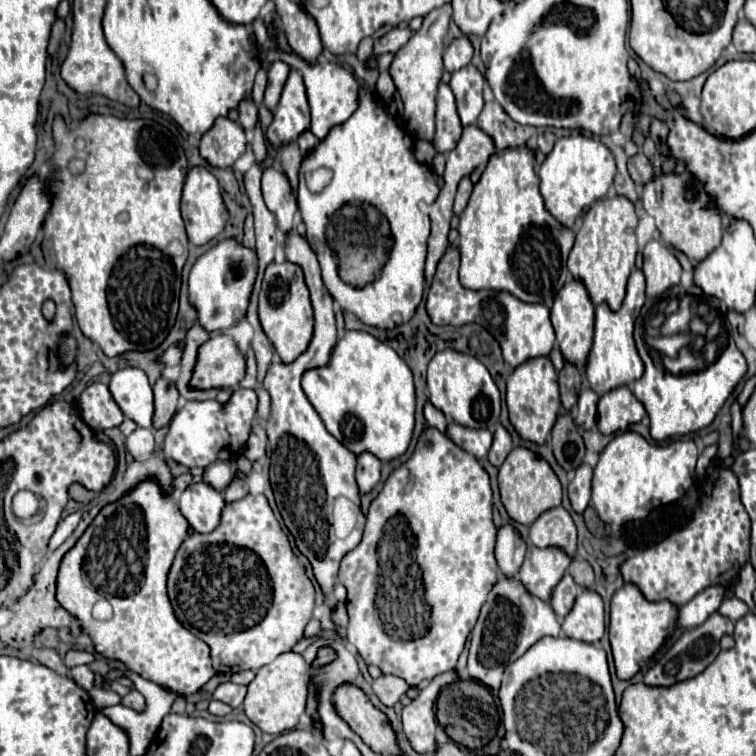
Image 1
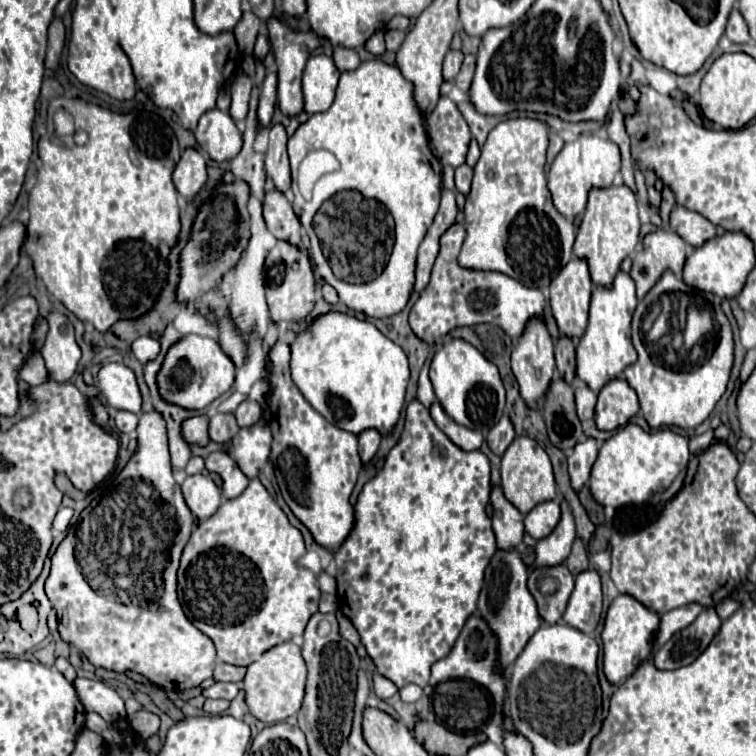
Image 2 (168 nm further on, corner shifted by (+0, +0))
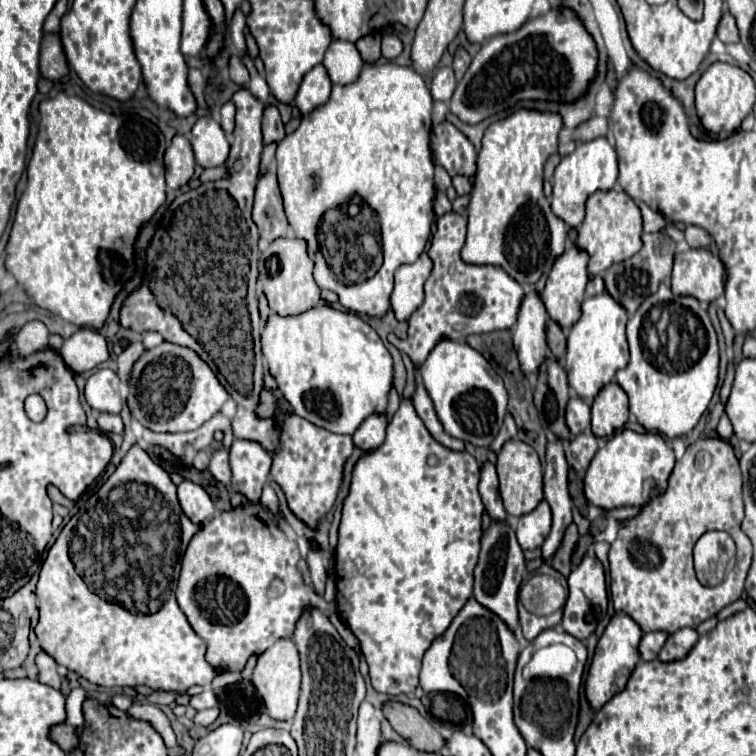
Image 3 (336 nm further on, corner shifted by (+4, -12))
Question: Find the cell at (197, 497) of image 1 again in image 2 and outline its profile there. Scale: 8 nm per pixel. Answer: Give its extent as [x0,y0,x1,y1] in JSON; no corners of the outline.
[182,474,220,520]

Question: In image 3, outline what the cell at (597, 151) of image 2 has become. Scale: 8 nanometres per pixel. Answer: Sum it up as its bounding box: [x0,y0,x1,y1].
[552,138,618,228]

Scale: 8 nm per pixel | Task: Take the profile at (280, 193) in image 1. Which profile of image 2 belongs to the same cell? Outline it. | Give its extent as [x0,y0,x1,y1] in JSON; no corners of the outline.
[264,124,290,192]

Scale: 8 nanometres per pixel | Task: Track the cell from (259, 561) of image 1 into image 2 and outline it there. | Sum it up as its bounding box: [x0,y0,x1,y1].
[178,478,320,666]

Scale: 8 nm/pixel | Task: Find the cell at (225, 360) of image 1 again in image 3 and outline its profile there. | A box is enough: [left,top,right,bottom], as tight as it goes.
[128,342,228,432]

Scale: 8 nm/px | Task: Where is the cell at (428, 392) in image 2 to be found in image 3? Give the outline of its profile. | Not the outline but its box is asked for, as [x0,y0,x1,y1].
[388,212,526,368]

